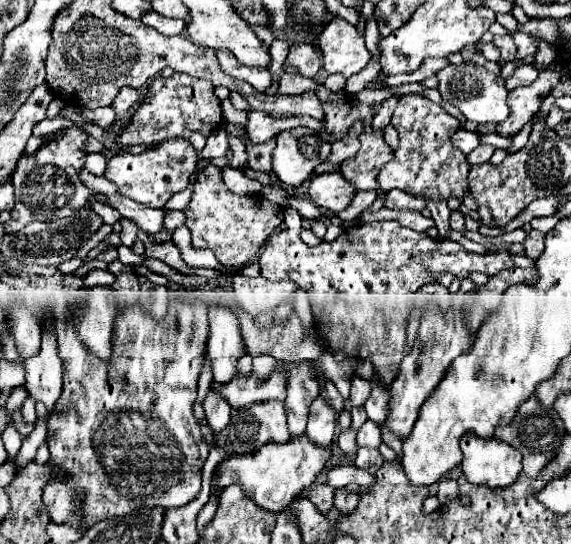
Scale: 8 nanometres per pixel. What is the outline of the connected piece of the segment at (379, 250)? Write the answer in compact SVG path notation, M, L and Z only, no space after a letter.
M292 207L284 208L284 222L287 229L271 235L267 245L263 247L265 253L259 255L259 267L261 267L261 277L279 281L283 277L293 279L301 289L309 293L313 317L317 331L321 339L325 341L327 347L333 351L341 349L349 357L359 357L359 359L369 359L373 363L373 369L377 371L379 379L385 381L387 385L395 379L401 359L403 359L403 345L405 345L405 325L409 319L407 307L401 303L401 299L407 293L417 291L425 281L431 279L431 271L437 269L437 273L449 271L455 277L465 277L471 271L481 271L485 275L495 275L503 269L515 267L513 255L509 251L499 251L491 255L481 255L467 251L461 243L457 241L443 241L437 245L427 233L417 233L413 229L407 229L399 225L397 221L375 221L375 223L359 223L353 227L347 227L335 241L327 243L321 241L315 247L309 247L307 243L301 241L302 218Z

